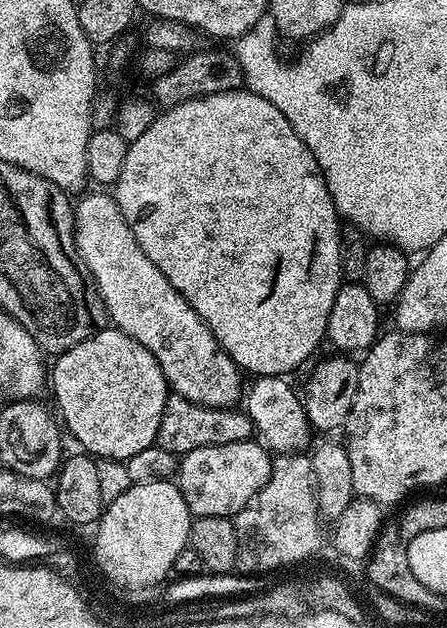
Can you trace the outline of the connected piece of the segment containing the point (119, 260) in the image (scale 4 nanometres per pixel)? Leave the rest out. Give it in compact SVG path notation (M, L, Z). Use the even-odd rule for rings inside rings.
M107 192L99 193L103 194L84 193L84 198L74 203L75 248L99 292L99 299L107 310L110 325L149 348L149 352L153 352L157 364L161 364L161 372L167 377L168 387L178 397L187 398L202 406L234 407L238 403L235 401L238 398L240 401L245 394L244 375L239 366L224 350L219 349L219 343L216 342L211 329L203 323L201 316L197 316L197 312L193 312L193 308L178 294L173 284L169 284L161 268L157 268L157 264L153 264L153 260L149 260L149 256L141 252L141 244L137 244L114 197Z

